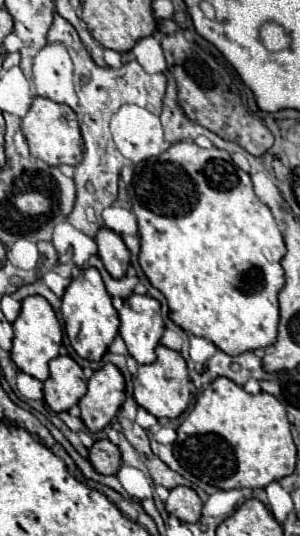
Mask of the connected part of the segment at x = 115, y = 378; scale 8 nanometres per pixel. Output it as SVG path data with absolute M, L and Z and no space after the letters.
M104 364L94 376L88 380L88 392L78 402L82 410L82 422L90 432L104 430L110 420L116 416L122 406L124 394L124 378L114 364Z

